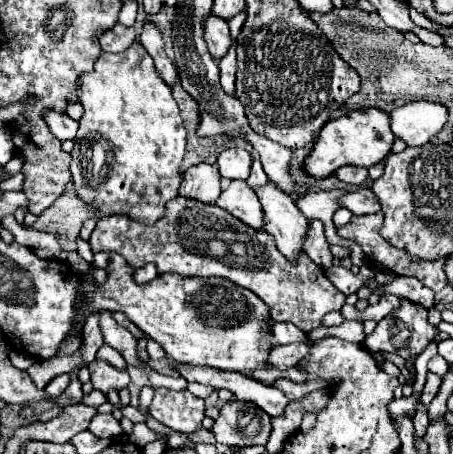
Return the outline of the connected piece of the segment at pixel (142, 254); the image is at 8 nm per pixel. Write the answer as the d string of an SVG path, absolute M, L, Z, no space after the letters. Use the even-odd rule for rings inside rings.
M182 195L170 201L168 219L158 219L154 225L138 223L138 219L130 219L128 215L100 217L90 237L90 245L94 253L116 251L134 269L154 263L160 275L178 273L184 277L230 279L232 283L256 293L270 307L272 321L294 323L304 333L322 327L324 315L338 311L346 299L346 295L330 283L324 269L318 267L304 251L298 255L298 263L290 263L284 259L278 247L274 247L274 237L270 233L254 231L224 209L198 203L194 199L182 199ZM198 229L212 231L198 239Z

